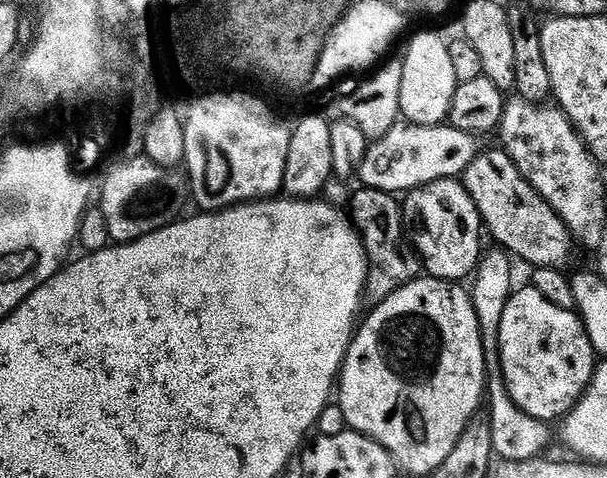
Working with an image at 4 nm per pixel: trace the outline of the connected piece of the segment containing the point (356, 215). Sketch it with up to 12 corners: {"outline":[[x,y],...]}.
{"outline":[[359,187],[349,216],[367,253],[365,301],[374,307],[417,276],[399,244],[394,193]]}

